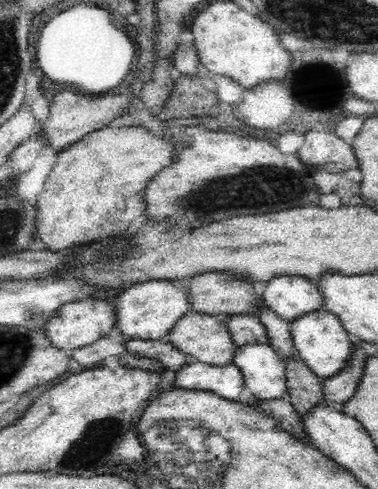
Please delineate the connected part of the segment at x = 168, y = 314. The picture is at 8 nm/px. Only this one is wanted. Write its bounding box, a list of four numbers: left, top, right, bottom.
[117,279,191,339]

